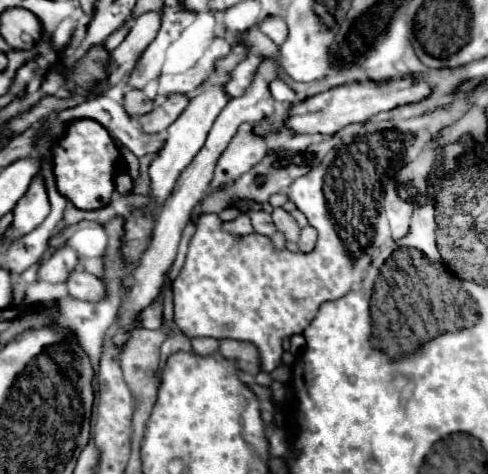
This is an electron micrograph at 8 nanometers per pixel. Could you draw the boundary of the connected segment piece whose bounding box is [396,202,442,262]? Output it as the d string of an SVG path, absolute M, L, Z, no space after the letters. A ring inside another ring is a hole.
M425 202L413 208L411 214L411 226L409 234L399 238L397 244L399 247L412 247L421 250L433 262L442 262L441 255L437 246L435 246L435 210L433 202Z

